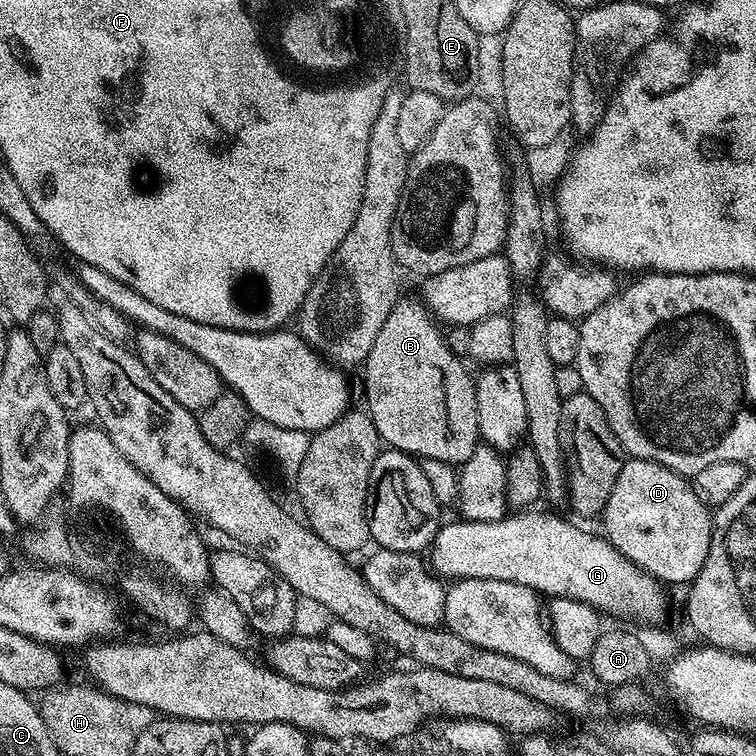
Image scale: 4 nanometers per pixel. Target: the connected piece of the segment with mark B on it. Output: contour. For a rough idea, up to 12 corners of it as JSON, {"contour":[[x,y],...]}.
{"contour":[[401,299],[362,364],[389,449],[459,466],[476,380]]}

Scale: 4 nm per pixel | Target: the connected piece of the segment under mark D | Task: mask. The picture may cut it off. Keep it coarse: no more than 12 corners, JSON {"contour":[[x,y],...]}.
{"contour":[[625,459],[602,532],[665,585],[691,585],[713,513],[685,477]]}

